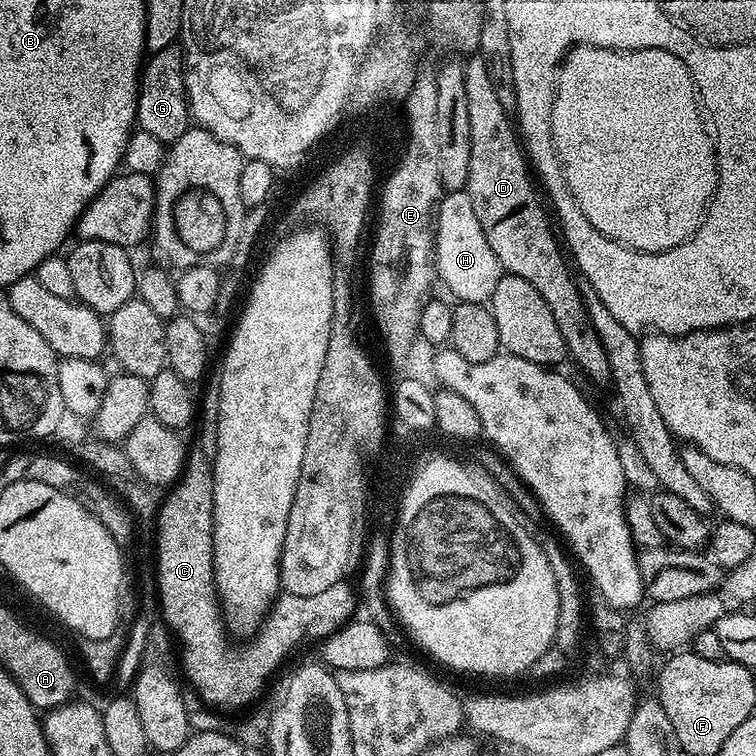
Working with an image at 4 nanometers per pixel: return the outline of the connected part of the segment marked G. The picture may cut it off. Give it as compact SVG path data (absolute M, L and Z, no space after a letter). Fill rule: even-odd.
M173 46L158 50L147 57L140 74L140 93L136 103L136 124L139 131L154 134L158 142L170 146L190 127L188 91L184 81L184 50Z

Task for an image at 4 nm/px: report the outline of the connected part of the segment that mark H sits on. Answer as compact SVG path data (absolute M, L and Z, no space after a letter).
M467 191L448 192L436 210L436 275L439 283L445 284L457 296L457 301L466 304L484 304L491 301L494 286L498 286L500 281L500 263L494 250L490 250L490 242L486 242L486 234L482 234L482 222L478 222L478 214L474 214L474 202L470 202Z

